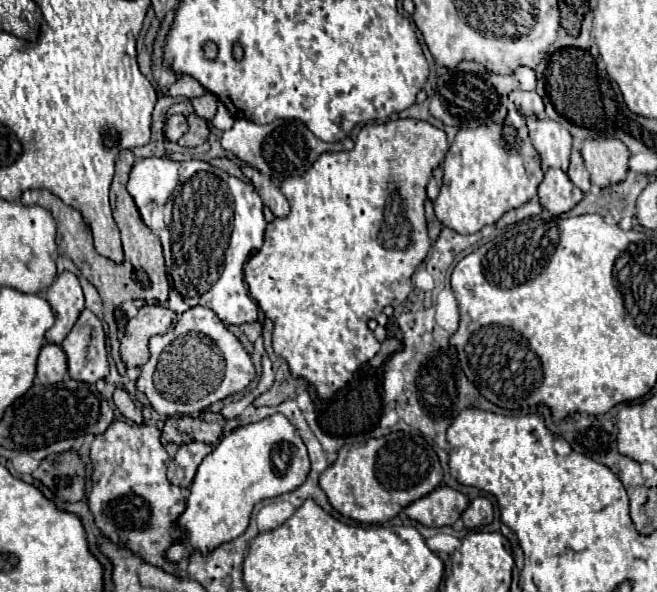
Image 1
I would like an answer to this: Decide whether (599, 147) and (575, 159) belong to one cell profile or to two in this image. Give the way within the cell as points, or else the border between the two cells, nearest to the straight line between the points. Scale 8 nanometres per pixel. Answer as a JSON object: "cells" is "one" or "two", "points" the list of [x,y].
{"cells":"two","points":[[582,156],[582,158],[584,159],[584,166],[586,167],[586,170],[588,170],[589,172],[589,177],[591,183],[593,184],[593,188]]}

